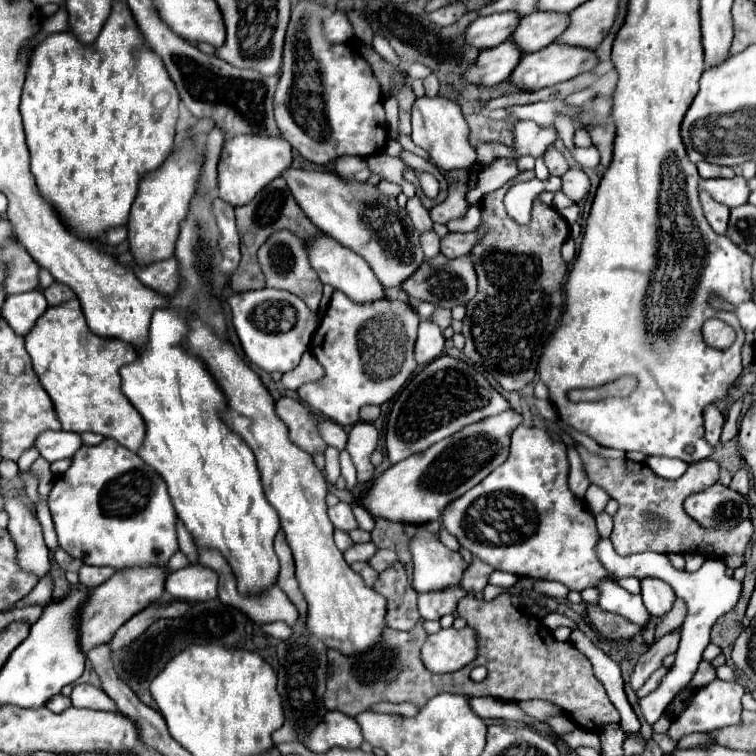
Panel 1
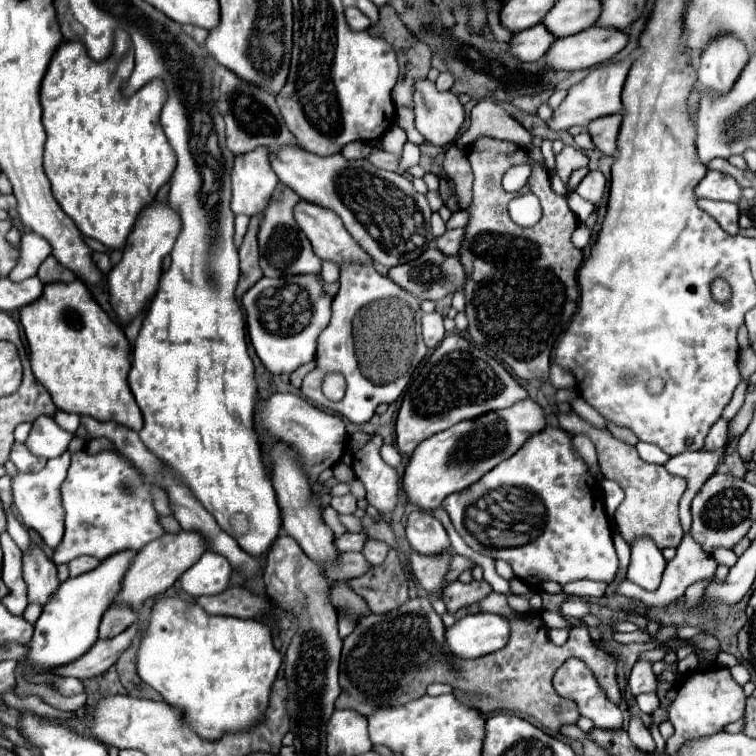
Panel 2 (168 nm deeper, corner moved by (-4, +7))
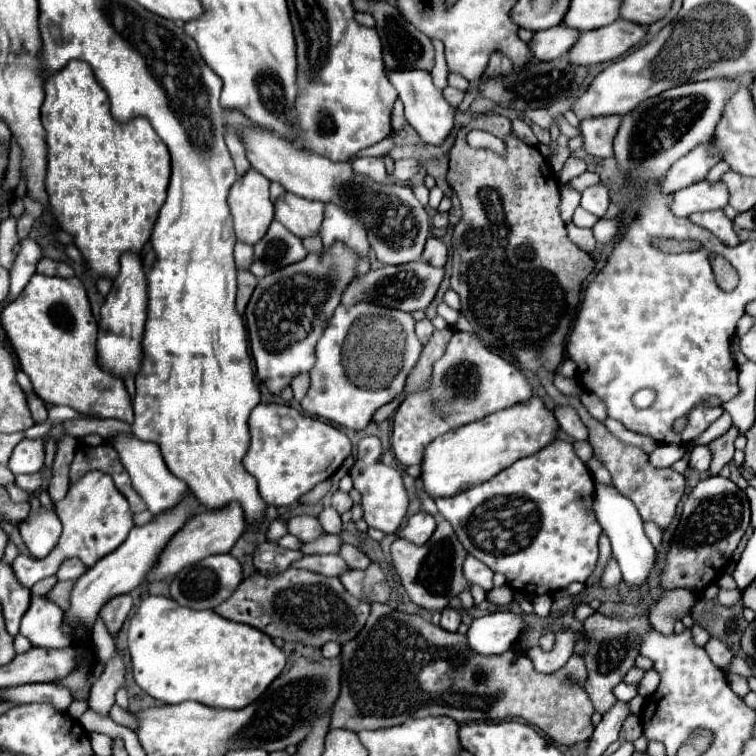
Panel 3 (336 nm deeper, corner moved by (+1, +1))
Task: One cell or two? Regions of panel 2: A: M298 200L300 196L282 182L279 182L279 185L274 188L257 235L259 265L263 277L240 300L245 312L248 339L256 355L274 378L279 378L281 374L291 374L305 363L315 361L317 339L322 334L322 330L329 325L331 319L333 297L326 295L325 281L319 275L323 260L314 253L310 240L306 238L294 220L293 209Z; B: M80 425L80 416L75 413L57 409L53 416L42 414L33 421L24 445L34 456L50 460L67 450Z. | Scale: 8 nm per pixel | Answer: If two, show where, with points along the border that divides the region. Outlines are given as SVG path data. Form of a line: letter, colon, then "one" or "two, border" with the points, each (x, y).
A: two, border (318, 275), (314, 273), (299, 273), (278, 277), (263, 276)
B: two, border (53, 416), (52, 418), (73, 436)

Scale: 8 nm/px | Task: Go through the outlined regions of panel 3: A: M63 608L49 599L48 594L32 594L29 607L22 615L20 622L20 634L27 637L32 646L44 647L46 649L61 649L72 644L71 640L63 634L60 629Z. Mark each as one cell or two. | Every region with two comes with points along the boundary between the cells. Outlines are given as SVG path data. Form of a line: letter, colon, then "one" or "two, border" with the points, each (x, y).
A: one

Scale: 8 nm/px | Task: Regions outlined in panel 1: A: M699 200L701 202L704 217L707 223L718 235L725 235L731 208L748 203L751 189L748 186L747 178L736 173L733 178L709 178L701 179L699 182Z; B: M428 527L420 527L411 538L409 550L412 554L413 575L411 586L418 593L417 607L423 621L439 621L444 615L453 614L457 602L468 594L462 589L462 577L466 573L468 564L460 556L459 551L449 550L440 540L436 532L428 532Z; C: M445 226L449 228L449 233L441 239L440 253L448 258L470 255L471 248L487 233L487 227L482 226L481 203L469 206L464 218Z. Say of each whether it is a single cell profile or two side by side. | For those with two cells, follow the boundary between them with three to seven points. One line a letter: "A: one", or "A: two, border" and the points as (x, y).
A: two, border (700, 188), (715, 199), (730, 208)
B: two, border (460, 587), (447, 587), (440, 591), (427, 591), (419, 594)
C: two, border (481, 226), (466, 232), (449, 231)

